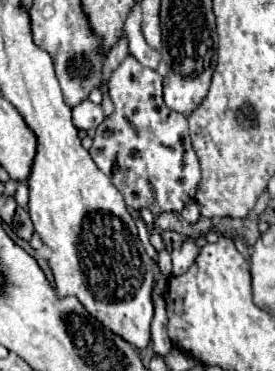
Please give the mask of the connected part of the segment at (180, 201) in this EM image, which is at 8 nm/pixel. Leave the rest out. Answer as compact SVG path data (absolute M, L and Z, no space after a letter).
M128 54L110 76L108 88L116 110L96 128L94 144L90 148L92 160L106 176L110 176L112 184L124 196L128 208L138 210L146 206L154 216L164 210L180 212L196 194L196 186L200 180L200 164L190 144L186 118L170 110L162 100L162 76L158 76L156 70L142 66L132 54Z

